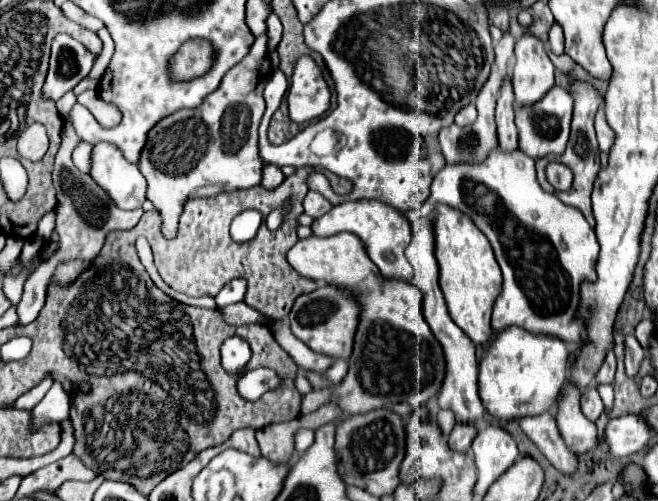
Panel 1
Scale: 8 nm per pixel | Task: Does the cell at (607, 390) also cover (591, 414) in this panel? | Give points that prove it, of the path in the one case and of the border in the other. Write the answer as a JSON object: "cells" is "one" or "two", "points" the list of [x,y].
{"cells":"two","points":[[589,387],[595,388],[599,392],[601,400],[605,405],[606,411]]}

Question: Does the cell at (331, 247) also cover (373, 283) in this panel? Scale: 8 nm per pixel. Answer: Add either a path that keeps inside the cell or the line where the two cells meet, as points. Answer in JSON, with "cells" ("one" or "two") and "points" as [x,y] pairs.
{"cells":"one","points":[[334,244],[354,280]]}

